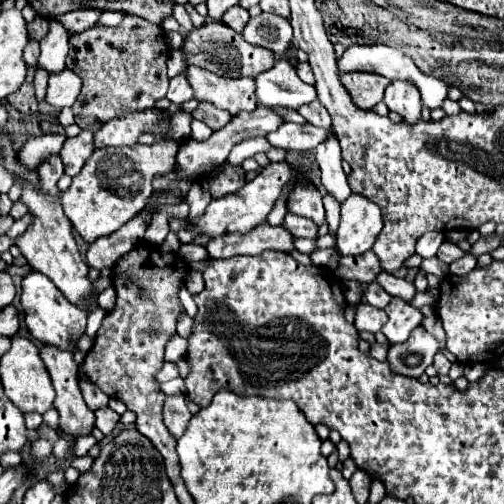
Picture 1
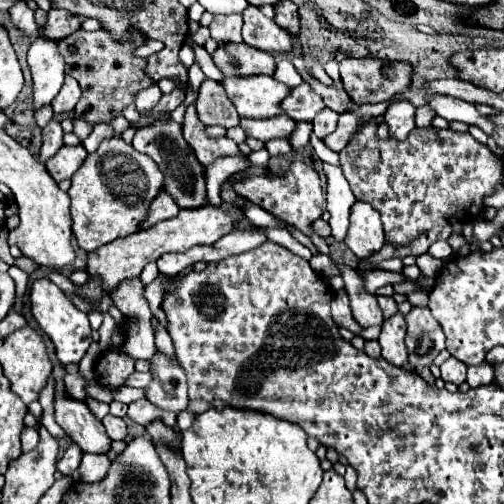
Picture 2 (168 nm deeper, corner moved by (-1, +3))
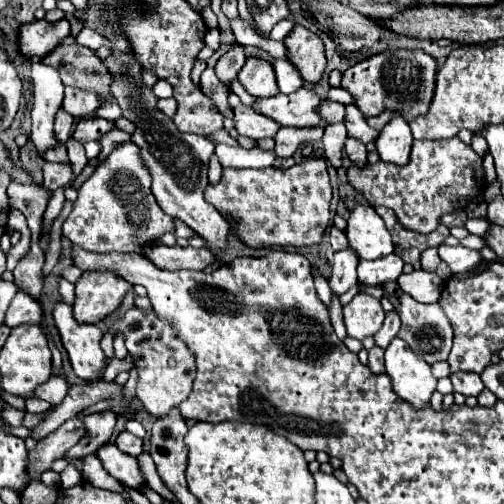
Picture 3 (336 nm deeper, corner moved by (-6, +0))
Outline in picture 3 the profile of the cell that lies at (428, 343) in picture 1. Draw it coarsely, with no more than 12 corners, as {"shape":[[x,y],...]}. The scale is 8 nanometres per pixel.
{"shape":[[400,295],[398,337],[428,365],[446,361],[452,325],[438,303]]}

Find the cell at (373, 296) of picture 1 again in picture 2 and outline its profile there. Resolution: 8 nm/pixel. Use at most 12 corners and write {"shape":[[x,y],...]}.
{"shape":[[377,296],[385,318],[397,312],[397,302],[391,296]]}

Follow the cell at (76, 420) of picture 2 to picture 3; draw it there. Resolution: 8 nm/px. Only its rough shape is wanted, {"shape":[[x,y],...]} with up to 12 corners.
{"shape":[[102,445],[96,455],[122,485],[142,493],[142,469],[134,457]]}

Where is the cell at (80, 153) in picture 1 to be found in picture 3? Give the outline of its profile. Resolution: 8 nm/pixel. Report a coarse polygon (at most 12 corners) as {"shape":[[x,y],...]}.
{"shape":[[44,163],[44,187],[56,191],[72,177],[72,165]]}

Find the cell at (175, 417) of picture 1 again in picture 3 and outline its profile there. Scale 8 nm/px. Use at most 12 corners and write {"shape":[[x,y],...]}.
{"shape":[[132,307],[108,327],[154,417],[190,395],[196,357],[168,321]]}

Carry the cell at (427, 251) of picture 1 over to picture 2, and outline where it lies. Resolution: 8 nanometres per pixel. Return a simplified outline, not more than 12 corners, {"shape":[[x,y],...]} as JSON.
{"shape":[[433,242],[427,250],[433,258],[447,258],[451,246],[447,242]]}

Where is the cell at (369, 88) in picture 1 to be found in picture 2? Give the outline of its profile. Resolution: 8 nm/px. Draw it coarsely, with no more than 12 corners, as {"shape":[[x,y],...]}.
{"shape":[[345,58],[341,82],[359,104],[387,102],[411,80],[407,62]]}

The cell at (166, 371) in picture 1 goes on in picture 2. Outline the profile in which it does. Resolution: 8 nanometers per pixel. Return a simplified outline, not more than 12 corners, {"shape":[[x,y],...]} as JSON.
{"shape":[[135,372],[127,386],[147,388],[151,384],[149,372]]}

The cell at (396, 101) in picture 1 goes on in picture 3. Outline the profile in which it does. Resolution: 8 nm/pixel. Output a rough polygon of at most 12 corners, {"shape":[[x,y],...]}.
{"shape":[[394,117],[380,131],[380,161],[404,167],[410,159],[412,133]]}

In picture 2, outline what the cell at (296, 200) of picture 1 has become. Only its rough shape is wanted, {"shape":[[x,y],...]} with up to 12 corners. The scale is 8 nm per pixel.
{"shape":[[293,162],[283,176],[235,180],[233,190],[311,236],[325,192]]}

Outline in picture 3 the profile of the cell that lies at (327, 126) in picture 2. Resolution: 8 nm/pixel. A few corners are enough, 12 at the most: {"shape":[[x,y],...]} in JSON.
{"shape":[[326,125],[324,155],[334,169],[342,163],[346,127]]}

